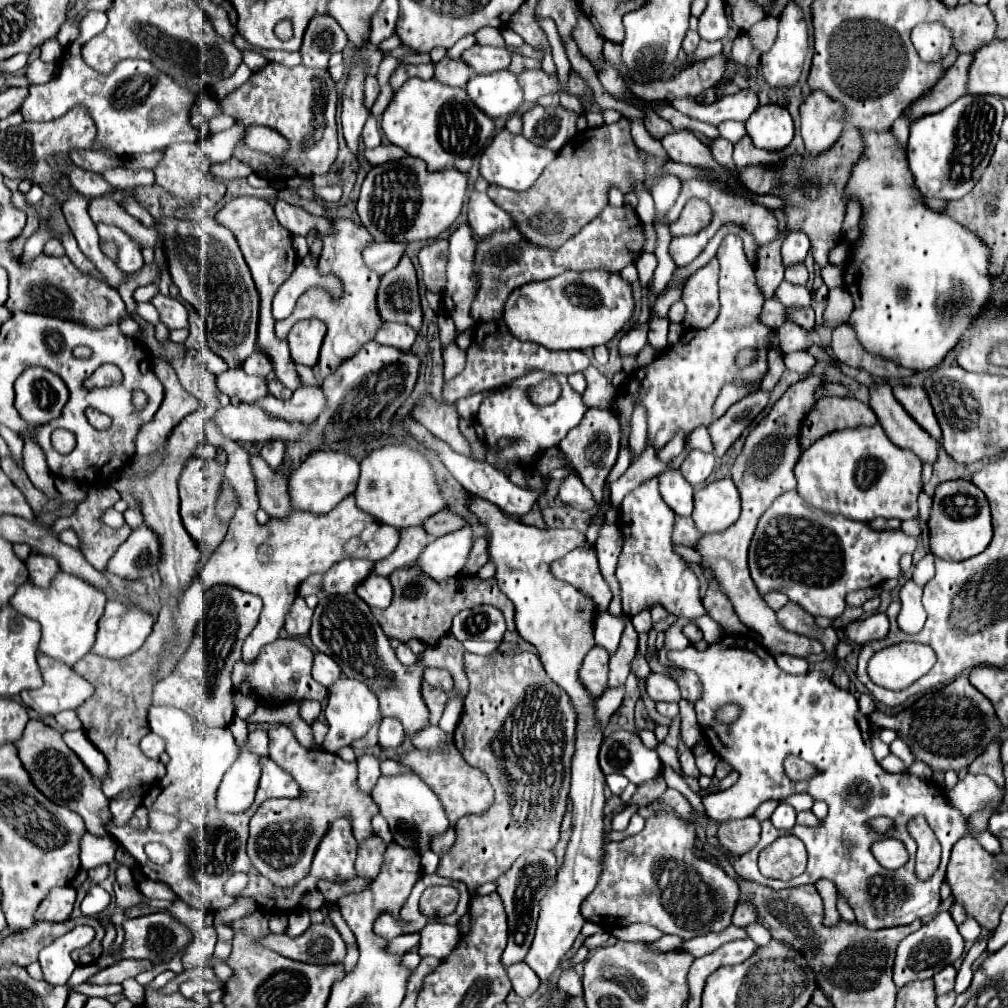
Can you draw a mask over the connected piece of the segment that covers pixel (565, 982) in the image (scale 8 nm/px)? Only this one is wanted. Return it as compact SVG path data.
M567 970L559 976L559 988L563 992L567 992L569 996L583 996L583 988L581 988L581 978L577 976L575 970Z

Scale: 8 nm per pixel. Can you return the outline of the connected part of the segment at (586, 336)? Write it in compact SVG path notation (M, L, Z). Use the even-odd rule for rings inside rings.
M567 270L543 282L529 282L505 304L505 324L519 340L537 342L549 350L585 350L607 344L631 320L633 286L619 272Z

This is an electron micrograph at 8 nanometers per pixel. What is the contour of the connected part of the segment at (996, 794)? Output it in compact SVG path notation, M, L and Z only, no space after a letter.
M967 774L965 780L959 780L957 786L947 792L949 804L953 804L963 816L969 816L977 812L977 808L983 808L987 802L993 802L995 808L1001 806L1001 796L1005 792L989 780L989 776L973 776Z

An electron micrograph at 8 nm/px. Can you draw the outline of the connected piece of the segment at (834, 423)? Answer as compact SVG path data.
M825 396L821 398L821 404L817 404L817 412L811 412L805 428L801 428L801 448L809 448L813 442L835 430L875 424L875 412L857 398Z

